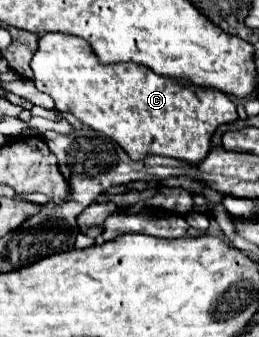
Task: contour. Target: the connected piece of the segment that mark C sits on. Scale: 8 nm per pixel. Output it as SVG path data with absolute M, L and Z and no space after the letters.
M44 34L40 38L38 50L30 62L34 70L34 84L40 92L46 92L54 98L56 108L64 114L74 114L84 126L104 132L112 140L116 140L124 152L132 160L142 160L148 154L168 156L182 160L186 164L200 164L210 148L212 136L220 124L230 124L238 120L236 104L224 96L222 92L191 86L190 89L174 80L166 80L164 76L156 76L152 70L132 64L132 62L118 62L118 64L100 64L92 48L88 48L86 40L70 34Z

